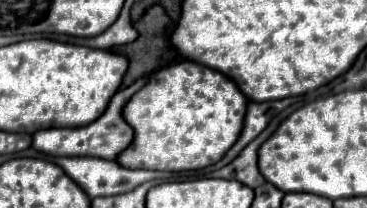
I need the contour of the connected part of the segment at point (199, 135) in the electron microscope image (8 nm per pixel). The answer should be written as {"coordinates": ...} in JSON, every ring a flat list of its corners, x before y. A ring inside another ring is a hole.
{"coordinates":[[183,61,173,67,161,69,153,73,149,83,139,89,123,109,125,121,135,129,135,141,117,157,117,161,121,161,121,165,133,165,133,169,145,167,157,171,189,171,213,165,221,161,227,149,237,141,245,123,247,103,249,101,239,91,239,87,229,77,211,67]]}

